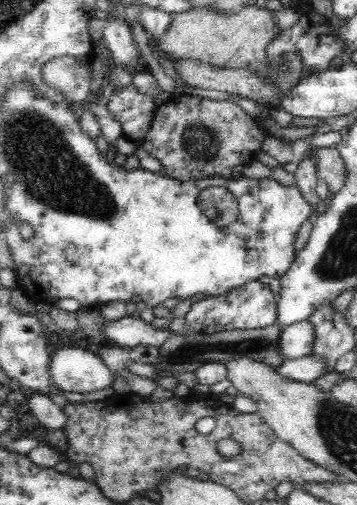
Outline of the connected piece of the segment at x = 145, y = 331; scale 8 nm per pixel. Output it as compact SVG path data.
M124 316L120 319L107 319L102 326L102 335L108 341L114 341L116 346L129 350L139 345L160 347L168 340L172 332L169 329L157 329L146 324L140 318Z

